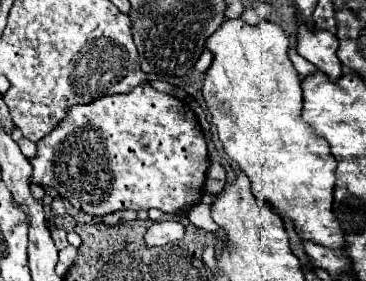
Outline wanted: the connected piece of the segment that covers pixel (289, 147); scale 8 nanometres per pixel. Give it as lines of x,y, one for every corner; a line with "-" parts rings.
226,18
220,28
206,40
206,48
214,54
214,60
212,60
212,66
208,68
206,72
206,80
204,80
204,88
202,88
202,96
206,100
206,106
212,114
212,122
216,124
218,128
218,136
220,136
220,142
224,144
224,152
238,162
240,170
252,180
252,188
254,188
254,194
258,200
264,200
264,202
270,202
272,208
278,212
278,214
284,214
288,218
294,220
294,226
300,234
300,238
306,238
306,240
314,240
326,248
332,248
332,250
340,250
344,248
344,240
342,240
342,230
338,226
338,222
334,220
334,214
332,214
332,202
334,202
334,184
336,184
336,160
332,158
330,154
330,148
326,144
326,140
320,140
314,130
302,120
300,112
302,112
302,90
300,90
300,78
298,78
298,72
294,70
290,58
288,58
288,36
284,34
282,26
280,24
274,24
274,22
260,22
258,26
250,26
248,22
244,22
242,18

